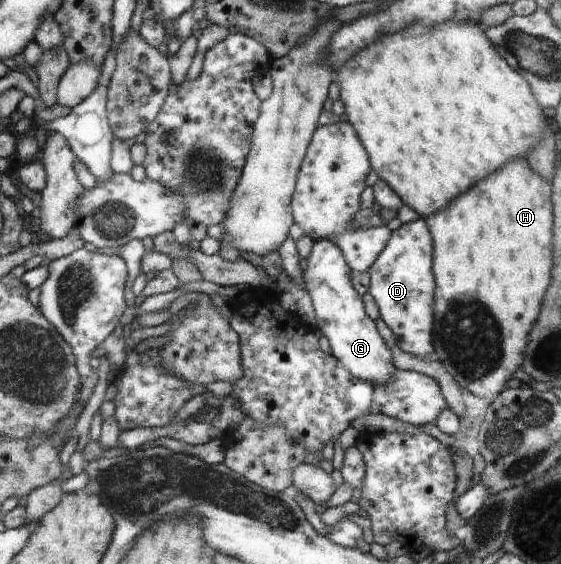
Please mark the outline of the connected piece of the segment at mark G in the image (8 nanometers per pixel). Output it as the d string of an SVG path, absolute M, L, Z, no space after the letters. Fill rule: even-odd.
M314 240L314 247L306 260L308 265L303 271L305 293L310 295L317 327L328 339L331 354L355 377L374 384L388 384L396 369L392 353L376 331L376 325L364 313L362 296L352 287L351 267L346 265L342 251L331 240Z

